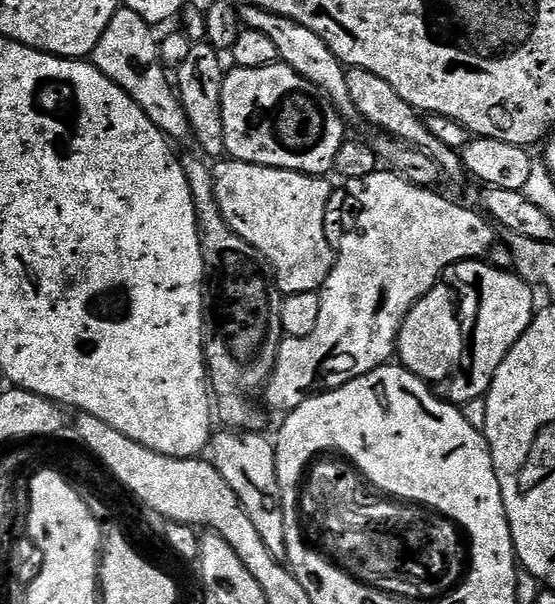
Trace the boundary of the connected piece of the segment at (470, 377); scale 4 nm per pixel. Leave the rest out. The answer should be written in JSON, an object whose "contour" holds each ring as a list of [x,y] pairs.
{"contour":[[[482,258],[461,260],[452,272],[458,275],[458,288],[440,282],[414,303],[398,332],[396,356],[402,359],[401,367],[436,386],[441,399],[467,406],[489,392],[500,362],[533,322],[536,292],[513,271],[495,268]]]}

